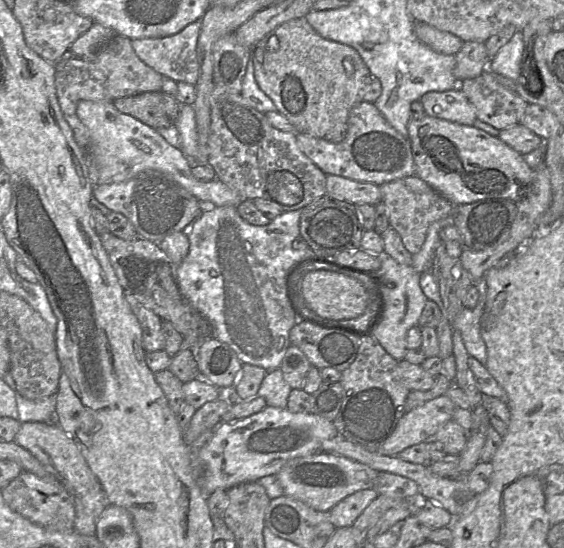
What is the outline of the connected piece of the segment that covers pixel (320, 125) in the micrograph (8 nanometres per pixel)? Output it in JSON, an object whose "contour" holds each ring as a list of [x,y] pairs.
{"contour":[[[305,17],[286,21],[274,28],[261,40],[259,40],[252,48],[252,63],[254,67],[254,77],[258,86],[268,97],[270,97],[275,104],[277,111],[285,116],[295,127],[297,133],[309,134],[311,136],[323,138],[334,143],[339,143],[345,138],[348,129],[348,118],[350,111],[363,100],[364,91],[371,83],[373,78],[367,65],[353,47],[323,38],[307,22]]]}

